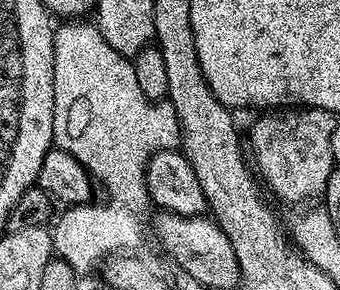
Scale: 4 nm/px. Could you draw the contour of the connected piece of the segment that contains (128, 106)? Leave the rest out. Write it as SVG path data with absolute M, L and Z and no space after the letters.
M65 21L62 27L58 26L53 32L53 88L55 89L55 109L53 110L53 141L56 150L71 153L71 157L75 157L75 161L79 161L88 170L90 176L105 190L106 199L102 203L98 201L90 201L80 205L70 206L56 220L57 227L52 228L53 233L53 250L66 263L73 266L74 271L84 273L84 271L98 270L99 265L104 264L105 260L118 254L129 253L141 243L141 238L145 235L145 222L149 219L149 211L151 212L151 200L149 198L149 186L147 185L147 177L145 170L149 168L151 157L157 151L172 151L181 146L181 126L177 120L177 113L173 108L173 104L168 101L154 101L149 99L143 89L139 89L139 81L135 78L135 69L132 62L126 56L121 55L115 49L111 49L111 45L107 45L107 41L103 37L103 33L98 29L96 22L93 21Z

